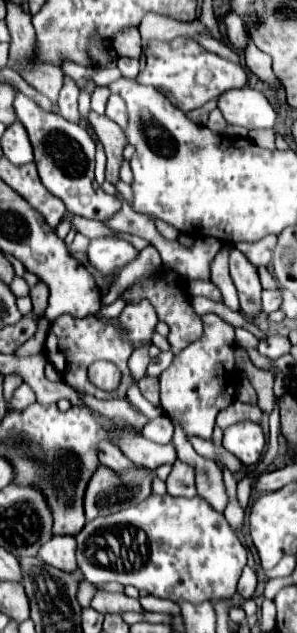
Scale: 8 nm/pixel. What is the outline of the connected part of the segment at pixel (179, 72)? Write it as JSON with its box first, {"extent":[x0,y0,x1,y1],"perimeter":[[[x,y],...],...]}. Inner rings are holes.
{"extent":[136,37,248,113],"perimeter":[[[178,37],[170,43],[148,43],[146,47],[146,67],[136,77],[142,85],[156,87],[158,91],[166,93],[166,97],[180,107],[184,113],[202,107],[212,97],[218,97],[220,93],[232,89],[232,87],[244,87],[248,83],[246,71],[238,63],[228,63],[228,59],[210,55],[202,45],[198,45],[190,37]]]}

